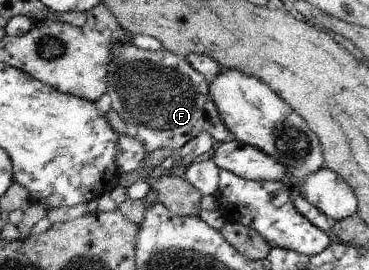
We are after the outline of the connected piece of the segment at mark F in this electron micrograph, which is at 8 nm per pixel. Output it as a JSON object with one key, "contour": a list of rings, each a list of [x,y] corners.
{"contour":[[[132,43],[117,44],[114,47],[114,58],[110,61],[108,79],[106,93],[111,97],[111,109],[117,111],[121,119],[133,129],[133,133],[136,133],[145,146],[142,163],[134,172],[124,173],[120,181],[128,176],[142,174],[148,153],[155,151],[157,147],[171,148],[178,152],[188,141],[195,139],[203,132],[209,132],[211,138],[222,143],[236,140],[235,135],[222,123],[217,106],[213,105],[213,98],[209,95],[210,85],[207,85],[206,77],[180,54],[167,49],[155,51],[139,49]]]}

